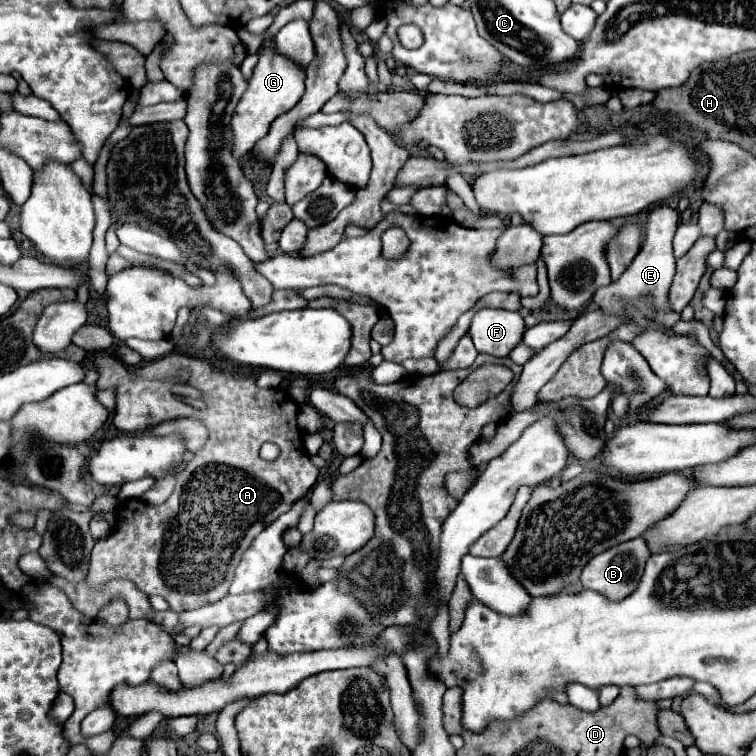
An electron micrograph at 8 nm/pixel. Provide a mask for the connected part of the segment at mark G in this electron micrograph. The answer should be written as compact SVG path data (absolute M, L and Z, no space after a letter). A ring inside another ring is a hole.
M263 47L259 61L255 65L253 77L249 79L249 89L245 91L243 99L240 99L231 121L233 129L233 155L241 159L247 151L255 147L255 143L267 135L269 125L273 119L277 119L281 113L287 113L293 109L305 91L305 69L293 59L277 53L273 47Z

